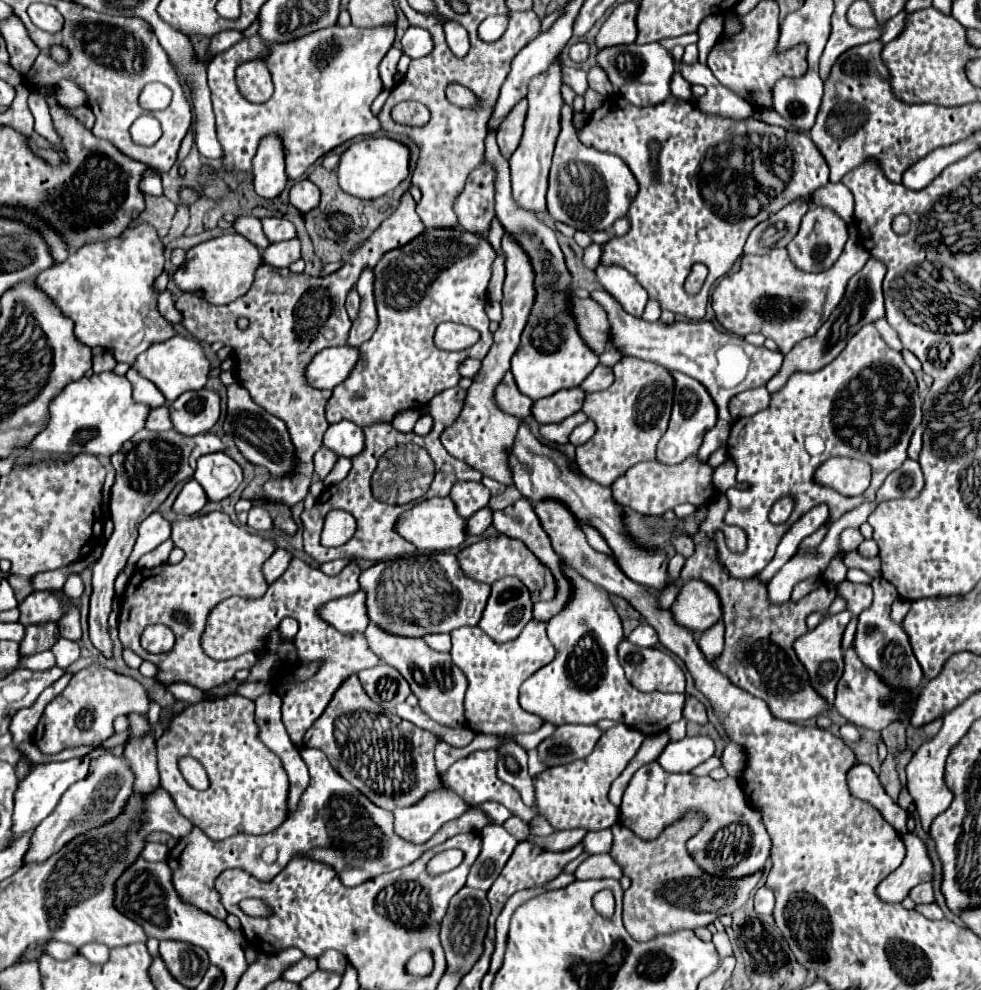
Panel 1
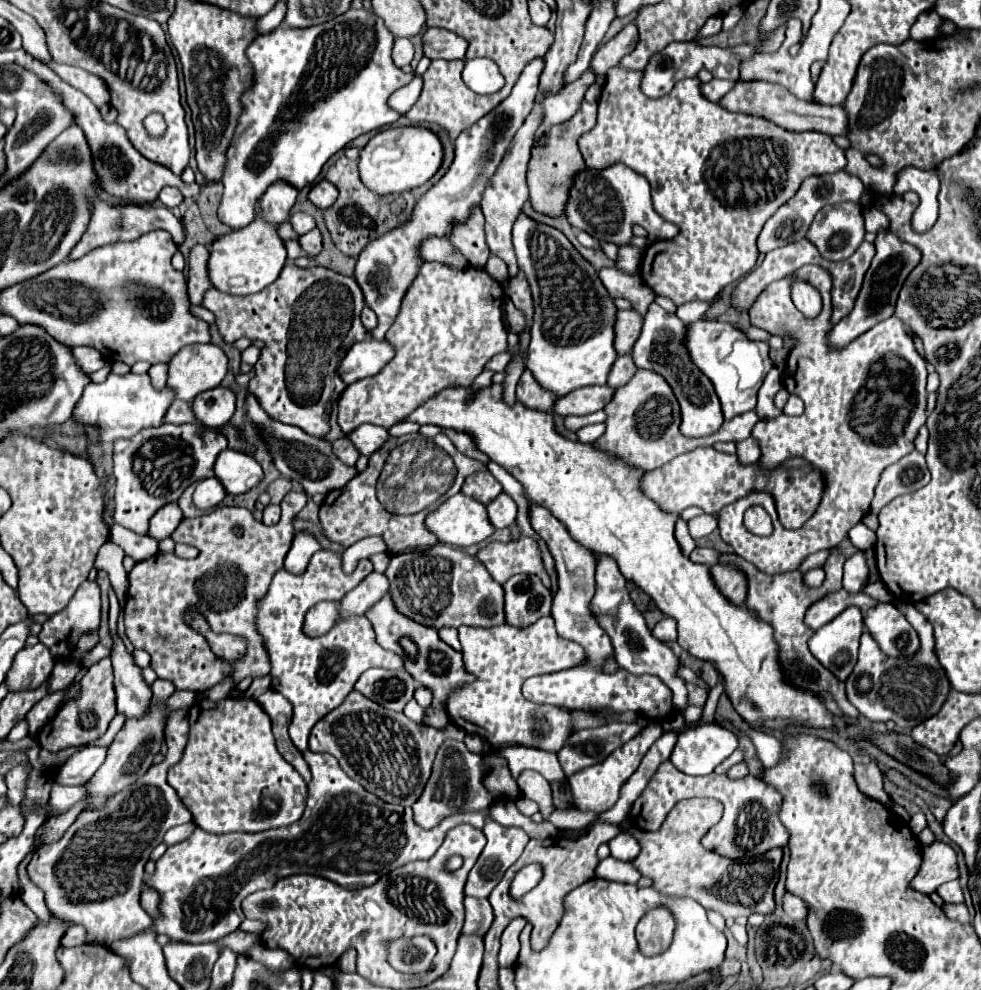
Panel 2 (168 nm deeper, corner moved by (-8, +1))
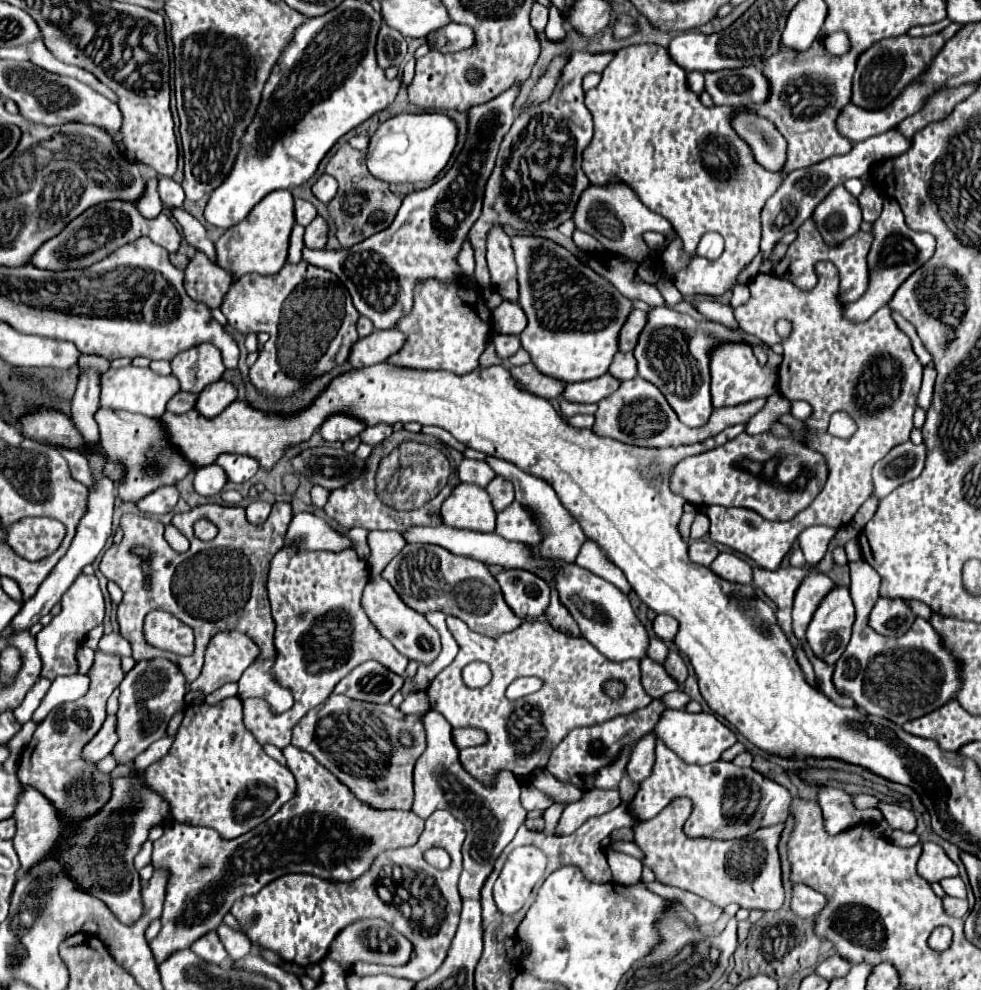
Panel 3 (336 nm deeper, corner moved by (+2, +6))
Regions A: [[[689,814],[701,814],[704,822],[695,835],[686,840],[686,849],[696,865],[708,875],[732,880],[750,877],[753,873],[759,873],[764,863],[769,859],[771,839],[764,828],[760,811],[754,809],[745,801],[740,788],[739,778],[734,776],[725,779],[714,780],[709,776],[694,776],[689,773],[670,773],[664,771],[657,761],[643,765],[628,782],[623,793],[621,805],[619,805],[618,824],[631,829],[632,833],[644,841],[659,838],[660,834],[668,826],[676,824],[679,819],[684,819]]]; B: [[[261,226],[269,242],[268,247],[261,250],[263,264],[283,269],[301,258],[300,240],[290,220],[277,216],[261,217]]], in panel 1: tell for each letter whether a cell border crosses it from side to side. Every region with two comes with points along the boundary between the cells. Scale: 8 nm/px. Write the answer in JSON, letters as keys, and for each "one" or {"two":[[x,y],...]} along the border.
{"A":"one","B":{"two":[[296,238],[292,237],[269,244]]}}

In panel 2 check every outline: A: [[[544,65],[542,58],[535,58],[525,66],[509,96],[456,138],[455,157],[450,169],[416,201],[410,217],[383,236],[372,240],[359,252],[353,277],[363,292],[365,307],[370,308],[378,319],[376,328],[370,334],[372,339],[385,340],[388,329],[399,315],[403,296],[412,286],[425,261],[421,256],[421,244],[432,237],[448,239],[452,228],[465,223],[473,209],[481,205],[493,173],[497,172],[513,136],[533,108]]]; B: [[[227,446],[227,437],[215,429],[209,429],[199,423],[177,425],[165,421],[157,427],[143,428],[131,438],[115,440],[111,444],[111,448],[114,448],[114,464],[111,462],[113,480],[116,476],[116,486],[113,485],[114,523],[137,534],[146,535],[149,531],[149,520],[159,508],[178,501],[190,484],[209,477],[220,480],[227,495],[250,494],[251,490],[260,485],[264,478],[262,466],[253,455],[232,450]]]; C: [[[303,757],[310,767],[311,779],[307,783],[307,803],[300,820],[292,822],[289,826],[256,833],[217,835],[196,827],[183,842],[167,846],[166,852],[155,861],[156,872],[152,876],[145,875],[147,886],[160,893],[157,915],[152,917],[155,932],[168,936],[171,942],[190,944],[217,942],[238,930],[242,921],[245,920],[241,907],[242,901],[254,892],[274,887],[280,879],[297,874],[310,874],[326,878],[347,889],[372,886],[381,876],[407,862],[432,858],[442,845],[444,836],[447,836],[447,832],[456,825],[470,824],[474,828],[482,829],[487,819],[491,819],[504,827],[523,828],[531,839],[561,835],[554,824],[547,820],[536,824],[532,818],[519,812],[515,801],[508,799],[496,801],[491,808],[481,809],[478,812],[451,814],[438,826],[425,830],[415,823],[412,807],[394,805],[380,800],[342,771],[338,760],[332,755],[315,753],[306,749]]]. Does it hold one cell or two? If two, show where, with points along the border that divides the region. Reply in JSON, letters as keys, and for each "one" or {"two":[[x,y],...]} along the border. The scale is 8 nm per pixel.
{"A":"one","B":{"two":[[227,447],[217,456],[213,463],[215,476]]},"C":"one"}

